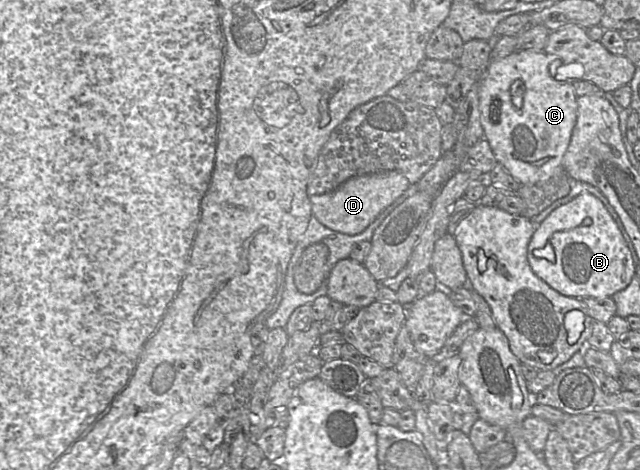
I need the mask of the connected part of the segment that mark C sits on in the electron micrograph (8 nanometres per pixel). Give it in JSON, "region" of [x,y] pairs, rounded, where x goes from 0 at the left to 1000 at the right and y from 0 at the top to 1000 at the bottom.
{"region":[[[808,106],[786,123],[767,123],[750,166],[748,232],[755,294],[764,302],[777,345],[814,391],[853,385],[870,357],[878,355],[902,257],[902,204],[894,177],[872,172],[859,160],[858,138],[869,126],[877,121],[852,109]]]}

